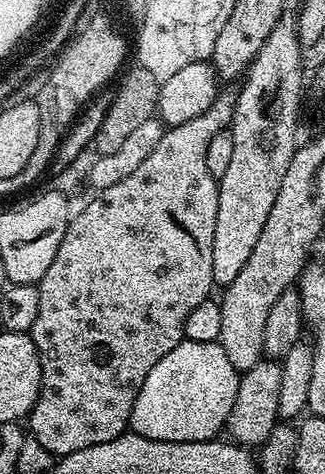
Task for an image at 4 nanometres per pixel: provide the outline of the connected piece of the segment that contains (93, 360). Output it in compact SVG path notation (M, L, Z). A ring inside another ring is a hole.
M219 92L217 99L204 111L204 115L196 115L196 119L188 119L188 123L171 125L165 130L156 143L152 155L128 175L128 179L120 179L120 183L112 183L112 187L101 190L94 198L83 207L82 210L75 212L70 218L70 226L64 231L64 239L60 239L60 248L56 250L56 259L52 259L52 264L48 266L48 271L44 271L44 279L38 281L37 287L40 291L40 315L36 315L36 323L32 323L30 328L30 337L34 341L34 346L40 359L40 391L36 403L30 409L28 422L29 436L40 447L53 454L55 458L67 457L72 455L72 451L84 451L84 447L96 447L96 443L108 443L116 440L121 433L127 432L130 423L130 412L136 403L136 395L142 386L142 380L176 347L184 340L184 323L188 319L188 314L200 307L211 296L210 293L216 289L212 269L212 245L213 235L215 234L217 201L218 201L218 183L208 171L208 142L216 134L229 130L230 122L234 119L234 103L236 97L233 92Z

